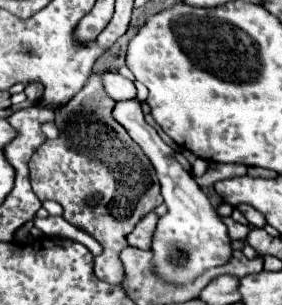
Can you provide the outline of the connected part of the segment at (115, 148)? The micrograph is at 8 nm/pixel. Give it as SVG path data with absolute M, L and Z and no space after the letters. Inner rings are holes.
M105 68L101 72L91 74L87 80L87 84L83 86L83 90L79 94L75 94L67 104L59 106L55 110L55 124L61 124L61 136L57 140L47 140L31 158L29 162L29 170L31 170L31 184L33 184L33 192L37 194L37 198L43 200L55 200L63 206L63 218L89 232L101 246L103 246L103 254L95 258L95 274L99 280L109 282L109 284L121 284L121 280L125 278L125 270L123 264L119 260L119 252L127 246L127 234L135 228L135 224L149 214L151 210L155 210L159 204L163 204L163 196L161 196L161 188L159 188L159 180L155 174L153 164L149 162L149 158L143 154L143 150L131 140L131 136L127 134L127 130L117 124L111 118L111 110L115 106L115 100L111 100L101 84L101 76L103 72L111 72L115 68ZM91 192L101 192L103 194L103 204L97 208L89 208L85 202L85 198Z

